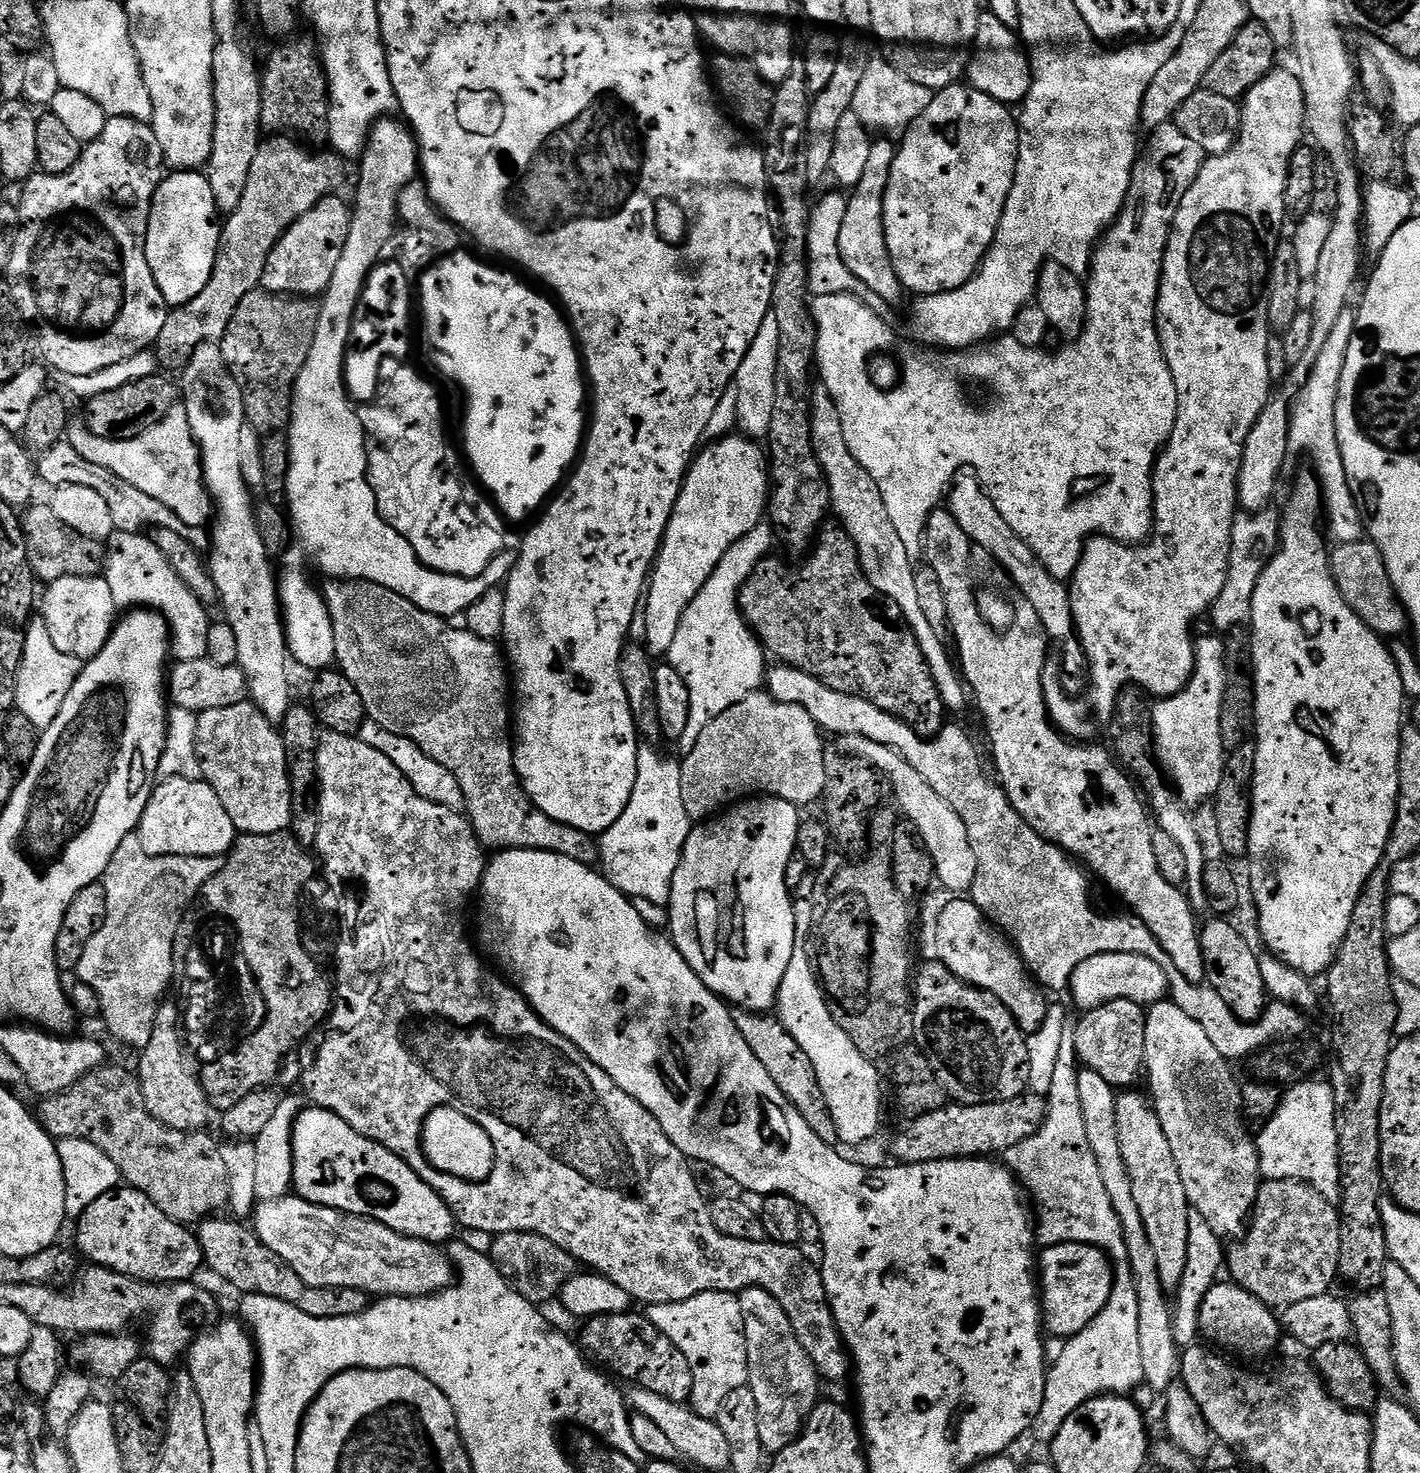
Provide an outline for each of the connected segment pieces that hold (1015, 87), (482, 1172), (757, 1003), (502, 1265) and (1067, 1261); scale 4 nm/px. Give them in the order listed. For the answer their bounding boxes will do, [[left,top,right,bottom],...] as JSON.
[[966,10,1032,106],[418,1112,498,1188],[666,795,802,1013],[490,1232,578,1306],[1038,1244,1113,1338]]

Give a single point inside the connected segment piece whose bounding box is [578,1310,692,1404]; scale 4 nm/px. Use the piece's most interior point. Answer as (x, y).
(629, 1345)

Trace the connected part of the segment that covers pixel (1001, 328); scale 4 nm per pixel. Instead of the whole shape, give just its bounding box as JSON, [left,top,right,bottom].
[910,251,1043,350]

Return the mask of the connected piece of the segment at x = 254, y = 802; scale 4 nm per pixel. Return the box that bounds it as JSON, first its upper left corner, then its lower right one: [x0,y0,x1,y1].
[195,700,292,835]

